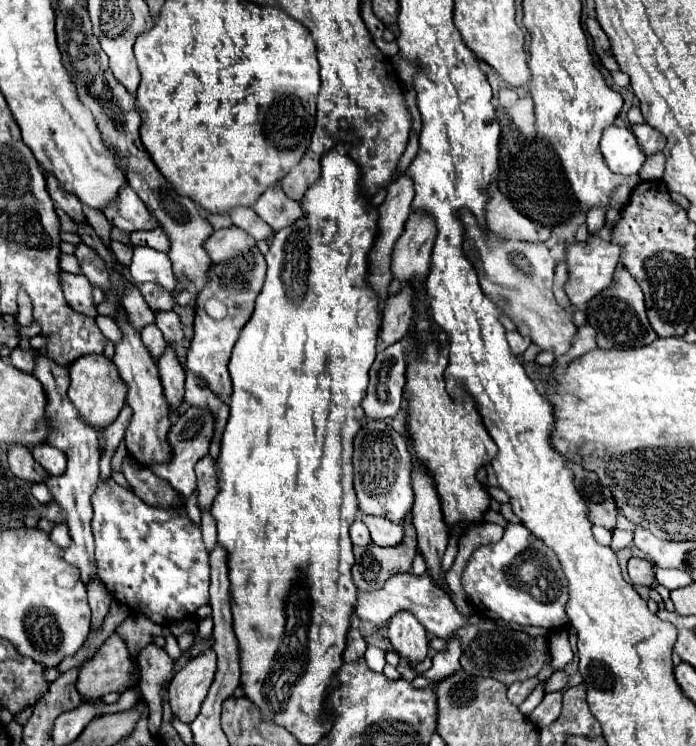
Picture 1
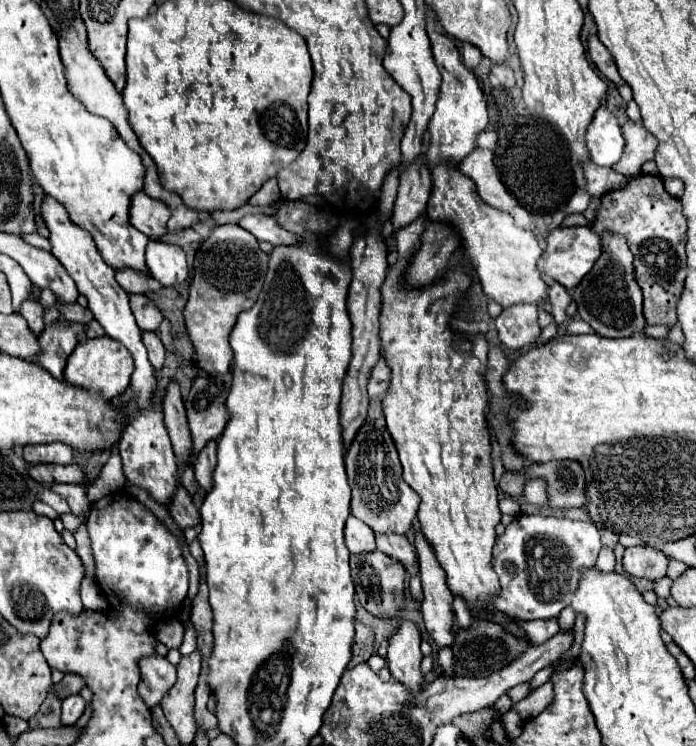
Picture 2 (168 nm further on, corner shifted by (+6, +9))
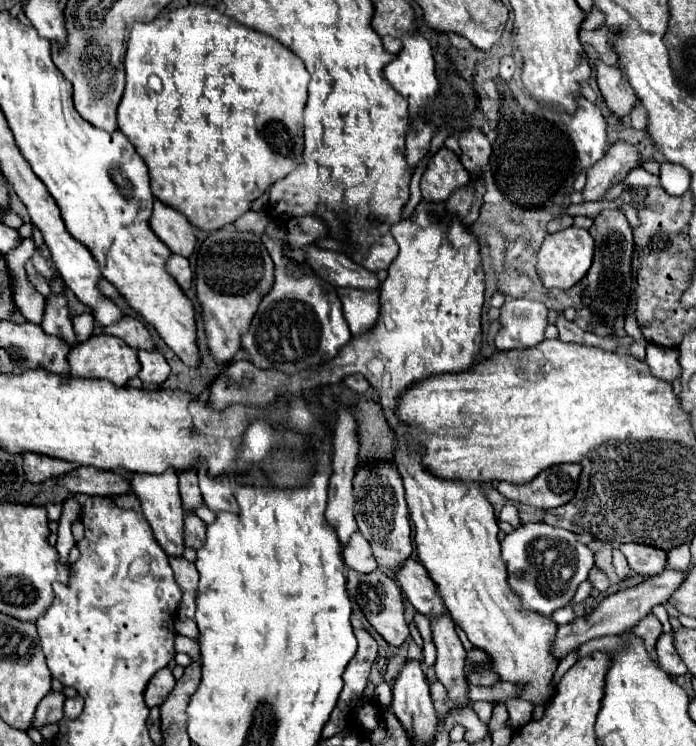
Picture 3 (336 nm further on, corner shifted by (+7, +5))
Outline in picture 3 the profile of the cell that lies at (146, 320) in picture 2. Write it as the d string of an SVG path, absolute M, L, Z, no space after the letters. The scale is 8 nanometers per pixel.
M125 316L121 318L115 326L107 326L102 330L104 334L113 334L113 336L119 336L123 338L131 348L137 348L137 350L155 350L155 344L151 340L151 334L147 330L147 326L131 316Z

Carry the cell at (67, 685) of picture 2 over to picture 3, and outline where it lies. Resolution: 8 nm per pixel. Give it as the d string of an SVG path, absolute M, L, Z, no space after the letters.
M51 690L37 706L31 728L43 728L47 724L57 724L63 718L63 702L65 702L65 696L61 692Z

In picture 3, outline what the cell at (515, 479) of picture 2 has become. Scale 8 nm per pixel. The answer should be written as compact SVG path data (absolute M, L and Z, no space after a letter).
M557 464L543 470L527 484L507 484L499 482L497 490L507 498L533 508L557 508L567 504L577 490L577 480L581 474L579 464Z

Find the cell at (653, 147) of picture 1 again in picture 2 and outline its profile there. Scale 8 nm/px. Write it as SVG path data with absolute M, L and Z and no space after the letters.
M628 120L622 126L622 134L626 140L624 156L612 168L624 176L634 176L640 172L644 162L654 158L658 140L654 140L654 136L642 126L642 122L632 122L632 120Z

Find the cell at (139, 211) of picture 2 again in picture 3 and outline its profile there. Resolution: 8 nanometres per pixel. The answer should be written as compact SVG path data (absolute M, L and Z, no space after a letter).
M155 200L151 228L171 248L173 254L181 254L185 258L191 256L195 248L195 234L193 226L187 222L187 218L181 212Z

